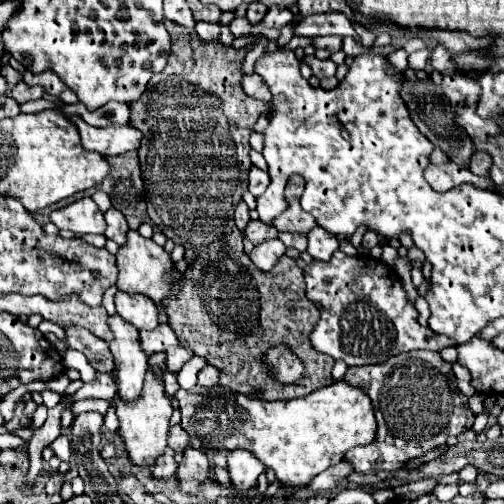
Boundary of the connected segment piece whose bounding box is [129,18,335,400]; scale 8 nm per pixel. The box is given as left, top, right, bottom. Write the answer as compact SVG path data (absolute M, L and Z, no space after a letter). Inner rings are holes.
M167 18L163 22L171 34L171 56L167 68L149 80L145 94L129 104L129 124L139 128L143 134L137 152L141 162L141 176L145 182L147 214L169 240L185 248L185 278L181 280L179 292L163 300L167 306L169 326L175 330L179 342L189 344L195 354L207 358L207 364L213 364L221 370L221 384L233 392L253 398L251 390L257 386L267 392L265 400L307 396L331 384L331 368L335 360L317 352L309 342L309 334L319 320L319 308L305 296L303 270L295 264L295 260L283 256L273 272L261 272L249 260L249 256L245 256L243 234L233 222L233 210L247 190L247 174L251 168L249 134L253 132L251 128L255 126L257 118L263 112L269 112L269 104L247 96L241 86L245 76L243 60L255 44L237 50L221 42L201 42L195 32L187 32L187 28L181 28ZM279 342L289 344L293 352L301 356L303 364L307 364L309 372L305 380L299 380L291 386L273 384L273 380L269 380L269 370L261 362L261 354Z

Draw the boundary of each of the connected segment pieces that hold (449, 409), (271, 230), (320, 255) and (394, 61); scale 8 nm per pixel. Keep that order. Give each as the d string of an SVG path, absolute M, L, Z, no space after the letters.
M413 350L391 356L383 364L349 368L343 376L347 384L361 388L373 404L377 418L377 436L369 446L351 448L343 462L361 474L399 472L409 460L423 456L435 446L443 446L449 436L469 430L469 402L457 388L451 364L439 352Z
M251 220L249 224L247 224L247 228L243 230L243 234L245 234L245 238L249 238L255 246L257 244L261 244L261 242L267 242L267 240L273 240L273 238L277 238L277 228L275 226L267 226L267 224L263 224L261 220Z
M321 226L313 228L313 232L309 232L309 248L307 252L321 262L331 260L333 252L339 250L339 240L335 236L329 236L329 232L325 232Z
M399 49L392 54L389 54L386 58L395 70L401 70L403 72L408 68L408 54L403 49Z

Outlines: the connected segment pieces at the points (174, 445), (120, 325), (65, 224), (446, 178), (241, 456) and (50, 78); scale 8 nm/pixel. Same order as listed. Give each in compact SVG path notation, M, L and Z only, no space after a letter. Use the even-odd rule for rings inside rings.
M179 424L171 426L171 430L169 430L169 432L171 432L171 434L169 434L169 448L171 448L173 452L183 454L185 446L191 446L187 432L185 432L185 430L183 430Z
M109 316L109 326L113 328L115 340L109 344L109 350L115 358L115 380L117 396L123 402L133 402L141 394L143 378L147 372L147 356L139 346L139 332L119 316Z
M81 198L61 210L55 210L49 218L59 230L79 234L105 234L103 212L91 198Z
M447 162L447 164L441 164L441 166L431 164L429 170L425 170L425 178L431 184L431 188L437 190L437 192L441 192L441 194L449 192L451 188L461 186L465 182L475 184L477 188L490 191L495 190L495 184L491 178L475 176L467 168L457 168L457 164L453 164L453 162Z
M245 450L229 452L227 462L229 462L227 470L231 474L231 482L237 492L247 492L255 488L259 474L265 470L265 466L251 452Z
M25 72L23 74L23 82L29 86L43 86L47 90L47 94L61 98L65 104L75 104L79 102L79 98L75 96L75 92L71 92L71 88L67 84L63 84L63 80L53 74L53 72L43 72L43 74L33 74L33 72Z

